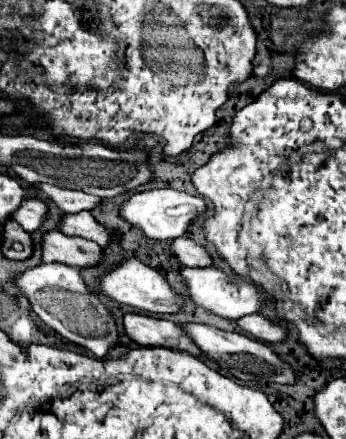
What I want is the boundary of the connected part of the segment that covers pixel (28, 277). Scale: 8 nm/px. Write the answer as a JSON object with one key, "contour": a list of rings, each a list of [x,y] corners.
{"contour":[[[40,264],[16,278],[16,284],[28,296],[32,310],[44,324],[54,328],[66,340],[84,346],[96,358],[106,358],[108,352],[120,342],[120,330],[114,316],[100,296],[86,286],[82,274],[76,268],[64,264]]]}

